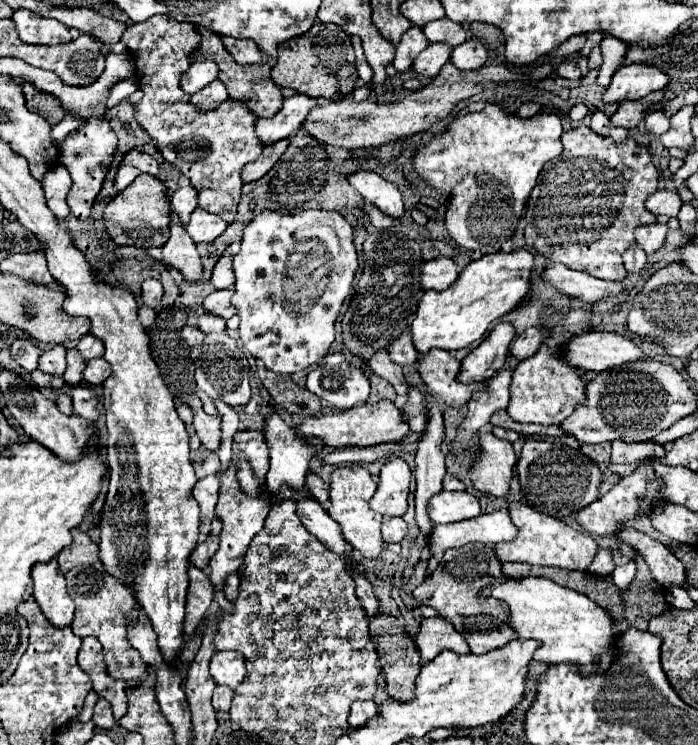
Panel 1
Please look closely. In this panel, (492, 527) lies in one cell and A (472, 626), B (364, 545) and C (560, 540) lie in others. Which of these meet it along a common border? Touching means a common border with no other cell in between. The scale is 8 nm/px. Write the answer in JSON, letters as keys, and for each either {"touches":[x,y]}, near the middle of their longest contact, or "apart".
{"A":{"touches":[467,543]},"B":"apart","C":{"touches":[513,526]}}

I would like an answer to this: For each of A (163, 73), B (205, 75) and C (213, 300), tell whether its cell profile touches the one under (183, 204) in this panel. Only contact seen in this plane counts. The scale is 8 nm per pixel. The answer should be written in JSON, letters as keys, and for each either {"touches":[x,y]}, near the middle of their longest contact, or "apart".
{"A":{"touches":[193,190]},"B":"apart","C":"apart"}

